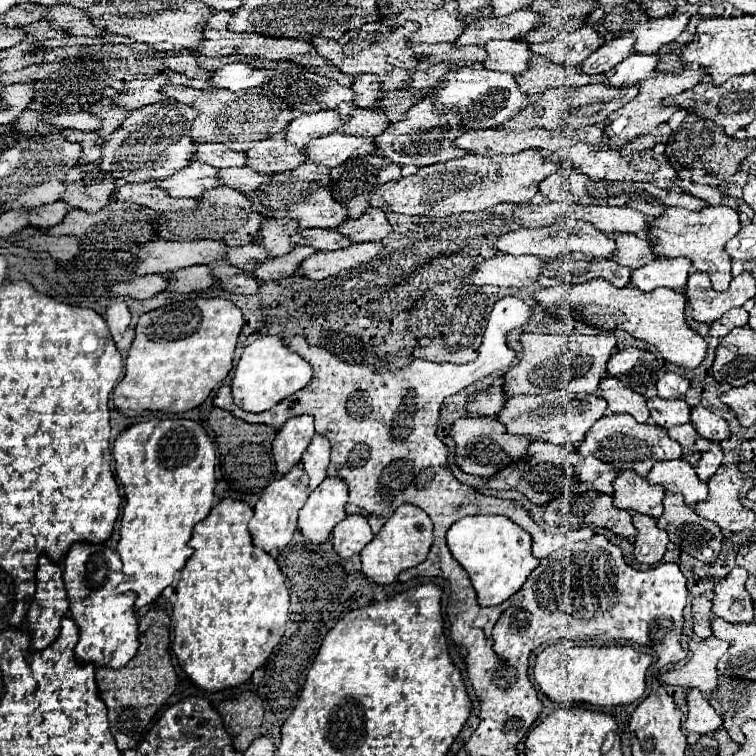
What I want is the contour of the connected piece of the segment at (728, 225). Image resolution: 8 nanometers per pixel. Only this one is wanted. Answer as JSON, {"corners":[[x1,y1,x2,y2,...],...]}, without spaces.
{"corners":[[704,206,700,212,692,212,686,208,670,208,656,222,650,224,652,236,658,238,654,246,654,254,664,254,668,258,684,256,692,260,694,270,708,272,712,278,712,286,718,292,728,290,732,280,732,258,726,252,726,242,740,232,740,220,736,210,728,206]]}

